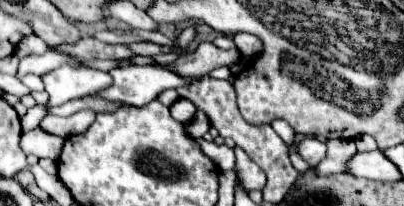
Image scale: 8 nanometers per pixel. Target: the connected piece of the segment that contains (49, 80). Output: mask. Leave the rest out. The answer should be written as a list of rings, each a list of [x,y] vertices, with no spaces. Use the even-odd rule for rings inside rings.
[[[61,65],[55,71],[49,71],[41,77],[45,91],[49,93],[49,105],[63,105],[69,99],[79,99],[93,95],[101,89],[107,89],[113,79],[105,71],[89,67],[71,67]]]

